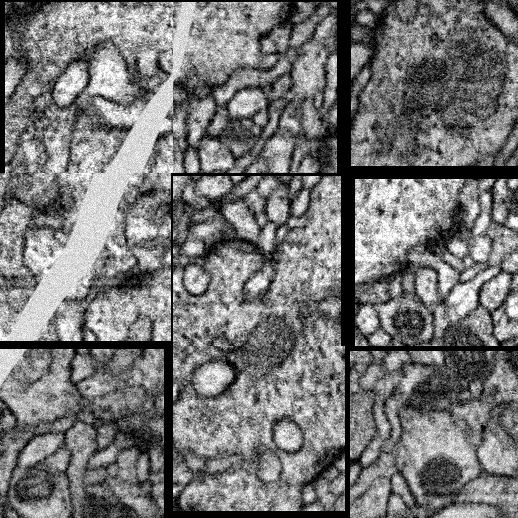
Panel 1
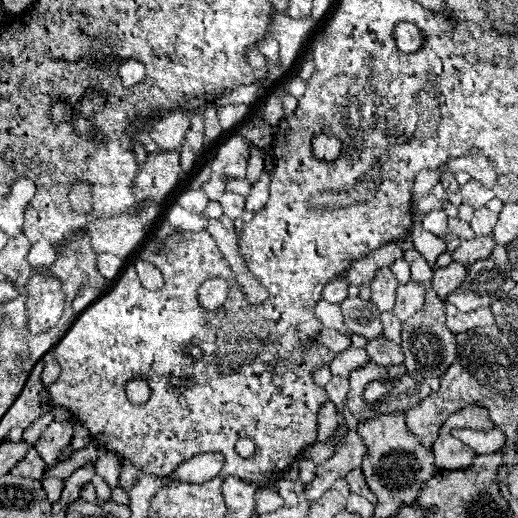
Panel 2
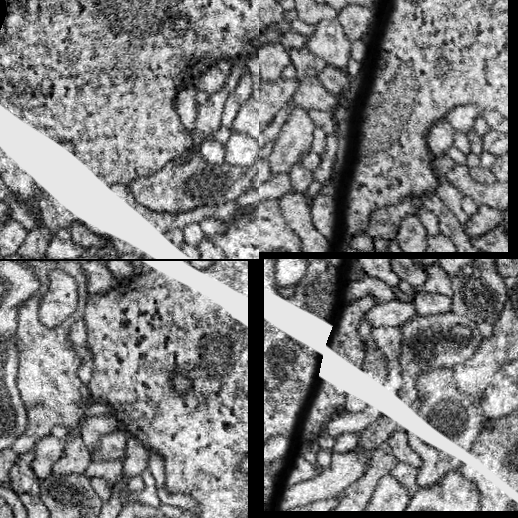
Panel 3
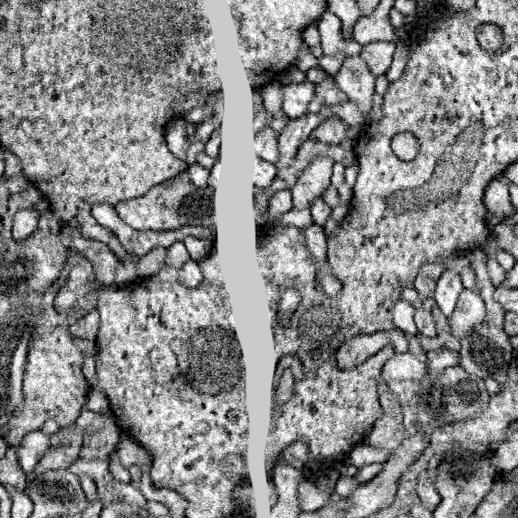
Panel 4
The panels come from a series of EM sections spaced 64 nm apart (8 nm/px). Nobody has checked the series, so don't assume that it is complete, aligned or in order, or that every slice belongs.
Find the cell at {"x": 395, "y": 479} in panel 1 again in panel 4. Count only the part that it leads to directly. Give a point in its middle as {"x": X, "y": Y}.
{"x": 425, "y": 484}

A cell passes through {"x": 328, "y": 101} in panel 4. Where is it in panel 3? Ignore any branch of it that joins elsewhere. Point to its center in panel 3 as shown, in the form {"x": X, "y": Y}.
{"x": 306, "y": 64}

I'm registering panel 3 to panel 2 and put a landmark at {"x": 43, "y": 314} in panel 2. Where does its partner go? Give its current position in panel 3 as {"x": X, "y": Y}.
{"x": 61, "y": 303}

